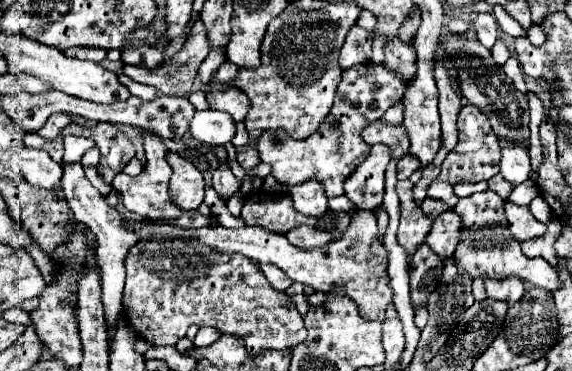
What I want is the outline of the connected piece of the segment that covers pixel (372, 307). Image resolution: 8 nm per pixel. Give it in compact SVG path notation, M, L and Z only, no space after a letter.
M360 211L352 217L350 227L346 235L338 241L328 243L328 247L314 247L312 251L300 251L298 247L290 245L284 235L272 233L262 227L240 227L240 229L226 229L222 225L214 227L198 227L198 229L186 229L176 227L170 223L154 223L154 221L132 221L124 219L124 227L132 233L136 233L138 239L150 239L150 237L164 237L164 239L192 239L198 243L204 243L212 247L214 251L228 251L228 253L240 253L256 263L272 263L280 267L292 281L298 281L302 285L308 285L316 291L324 293L340 293L354 299L360 307L360 313L366 319L384 319L384 309L392 301L392 289L388 285L388 273L386 273L386 249L379 241L379 231L376 227L376 217L372 217L370 211Z

